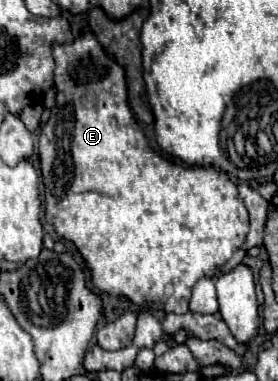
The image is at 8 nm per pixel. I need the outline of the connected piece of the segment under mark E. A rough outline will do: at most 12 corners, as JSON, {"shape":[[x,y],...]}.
{"shape":[[54,46],[44,218],[94,288],[184,314],[246,240],[218,168],[150,150],[124,70]]}

